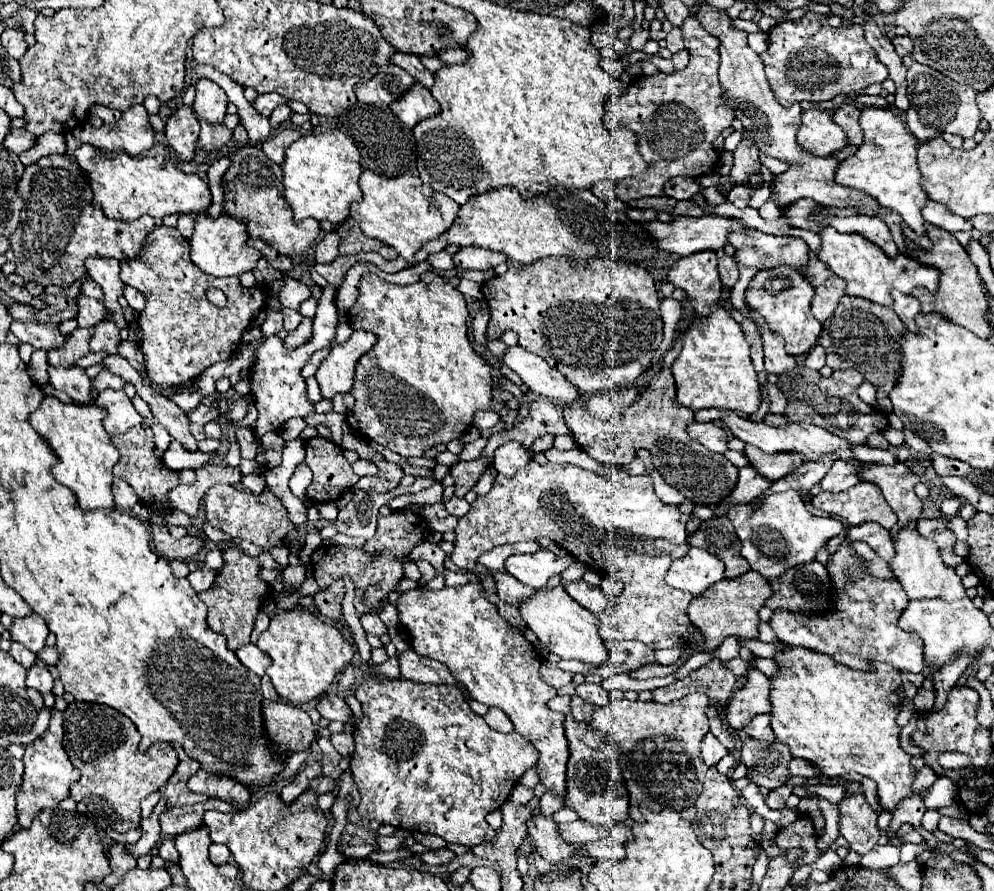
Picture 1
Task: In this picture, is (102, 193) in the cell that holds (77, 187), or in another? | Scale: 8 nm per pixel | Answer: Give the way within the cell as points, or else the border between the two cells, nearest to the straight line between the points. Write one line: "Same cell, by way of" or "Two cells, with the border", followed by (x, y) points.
Two cells, with the border (64, 155), (75, 159), (77, 166), (87, 177), (91, 187), (92, 203), (99, 205), (107, 218), (131, 221)

